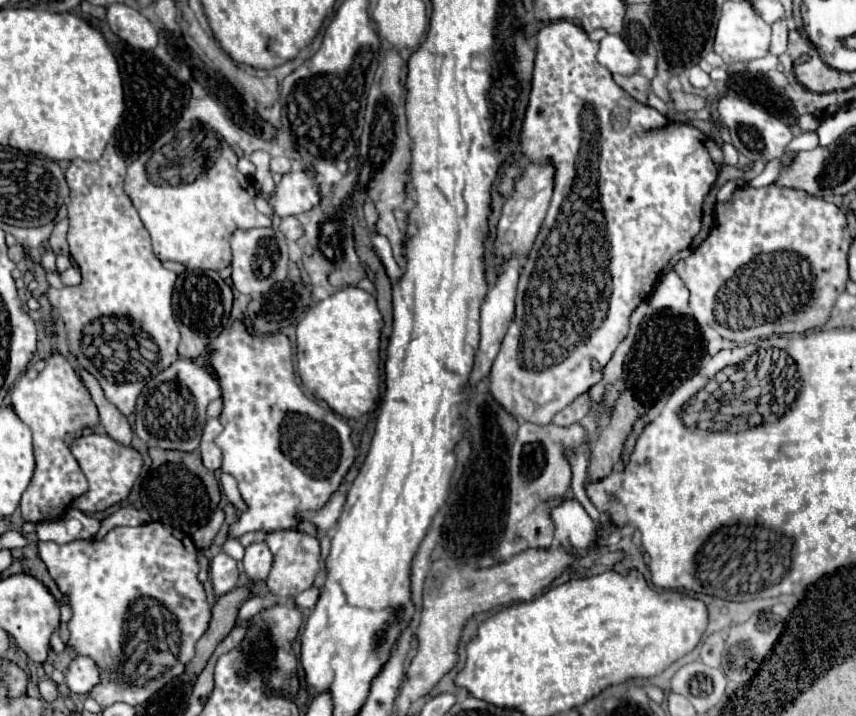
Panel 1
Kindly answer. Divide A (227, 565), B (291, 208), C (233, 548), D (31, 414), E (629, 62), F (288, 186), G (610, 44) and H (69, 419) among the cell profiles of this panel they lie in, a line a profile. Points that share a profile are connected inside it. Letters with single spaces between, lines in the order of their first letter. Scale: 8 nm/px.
A
B F
C
D H
E G

